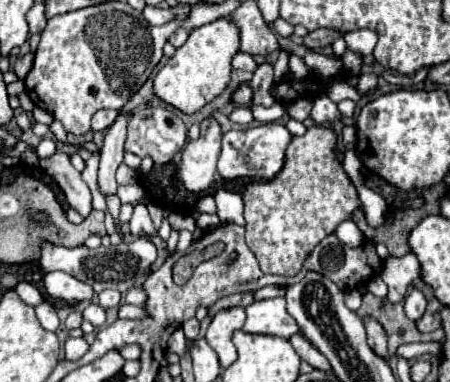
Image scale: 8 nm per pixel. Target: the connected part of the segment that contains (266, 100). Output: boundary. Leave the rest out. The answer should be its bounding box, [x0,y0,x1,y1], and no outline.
[251,63,277,107]

